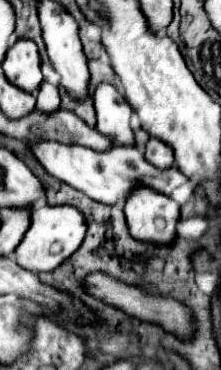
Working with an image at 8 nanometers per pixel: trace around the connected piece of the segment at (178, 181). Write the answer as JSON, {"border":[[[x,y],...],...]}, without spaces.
{"border":[[[37,140],[27,144],[39,164],[57,180],[73,186],[75,190],[87,194],[89,198],[103,202],[103,204],[119,204],[127,198],[127,192],[135,188],[135,184],[151,184],[157,192],[171,196],[173,192],[186,184],[189,179],[184,176],[174,164],[165,170],[155,168],[145,160],[145,154],[137,146],[115,146],[107,152],[97,152],[79,144],[59,144],[55,140]]]}

